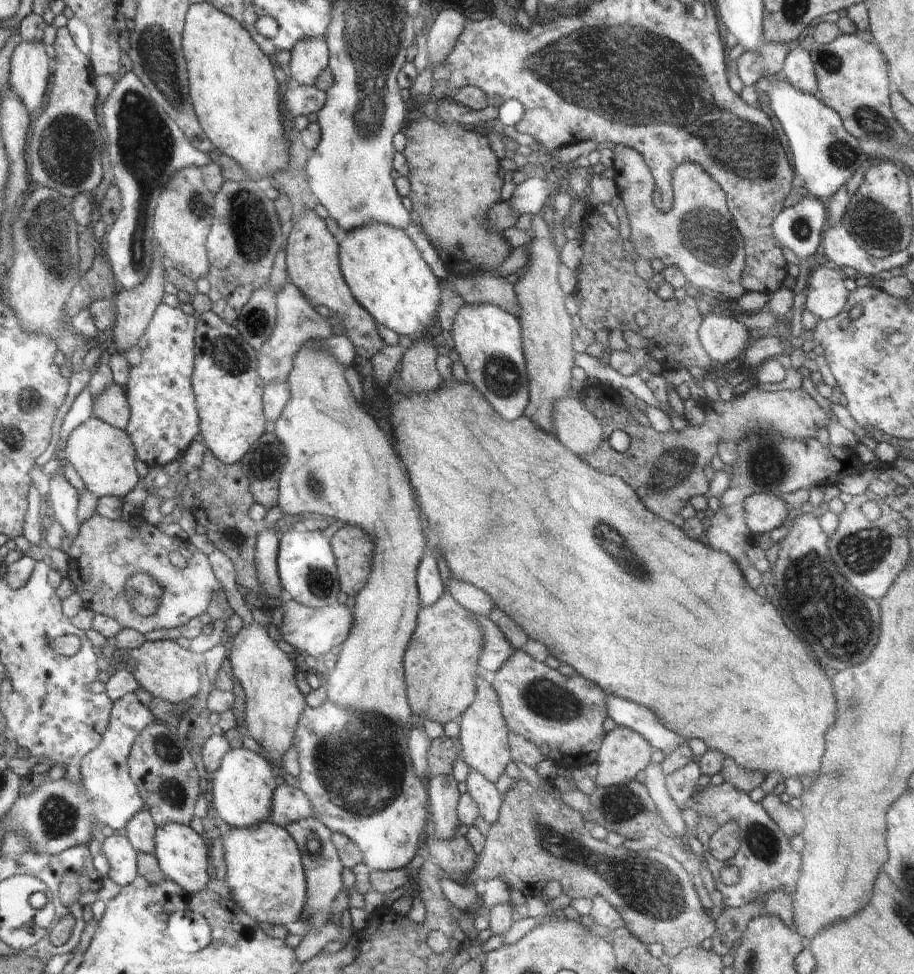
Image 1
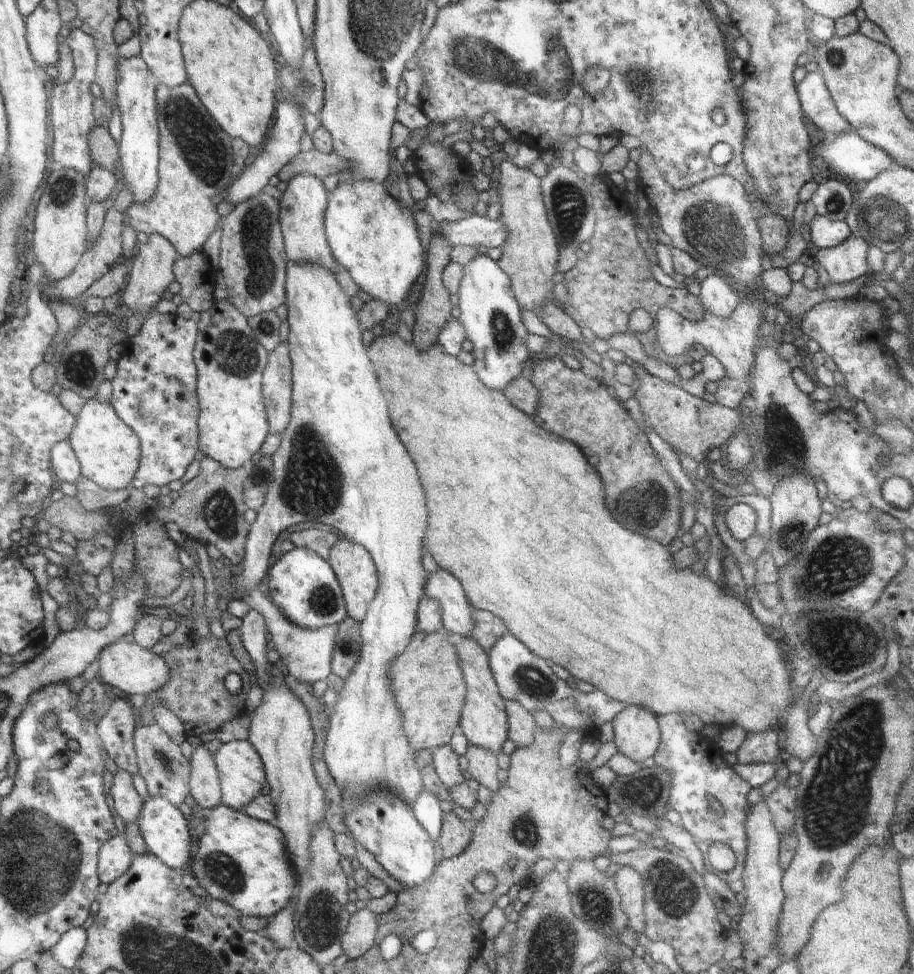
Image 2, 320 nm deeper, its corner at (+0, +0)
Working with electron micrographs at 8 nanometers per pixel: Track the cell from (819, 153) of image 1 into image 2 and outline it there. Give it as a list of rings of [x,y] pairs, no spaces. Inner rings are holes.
[[[854,131],[826,138],[817,148],[816,152],[836,168],[834,176],[846,182],[868,182],[898,165],[883,148],[866,142]]]

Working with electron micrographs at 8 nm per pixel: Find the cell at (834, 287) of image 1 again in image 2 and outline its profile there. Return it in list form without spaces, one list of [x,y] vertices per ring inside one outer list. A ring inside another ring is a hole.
[[[851,232],[838,246],[815,250],[810,262],[815,267],[826,268],[832,282],[860,281],[860,276],[869,270],[866,266],[866,248],[869,248],[867,240]]]

